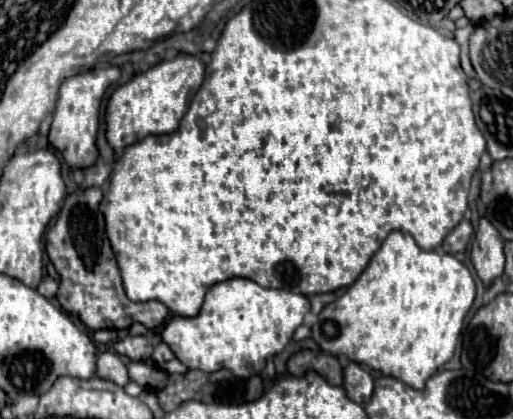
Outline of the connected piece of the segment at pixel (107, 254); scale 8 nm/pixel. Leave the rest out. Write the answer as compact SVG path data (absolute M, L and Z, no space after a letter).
M86 188L70 194L62 204L56 224L46 234L46 254L60 274L60 290L56 298L66 312L78 314L90 330L122 330L134 322L140 322L146 328L156 328L168 320L170 312L162 302L132 302L124 294L116 258L104 230L104 216L98 208L100 200L100 188Z

